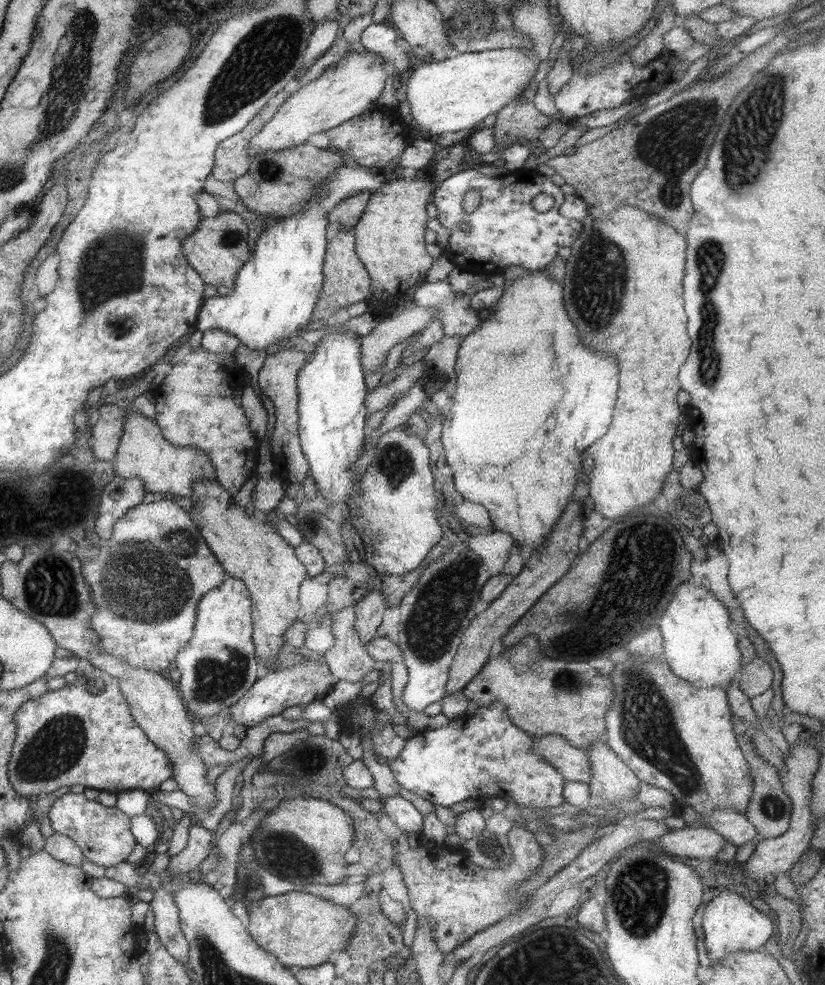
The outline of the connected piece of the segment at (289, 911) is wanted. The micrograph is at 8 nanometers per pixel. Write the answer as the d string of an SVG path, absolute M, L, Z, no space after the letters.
M301 889L280 896L264 897L263 900L252 904L249 911L246 922L250 936L262 950L273 954L278 962L281 962L287 969L290 969L291 966L306 968L322 965L324 962L328 963L331 954L339 950L346 950L348 939L356 927L357 919L356 914L349 909Z

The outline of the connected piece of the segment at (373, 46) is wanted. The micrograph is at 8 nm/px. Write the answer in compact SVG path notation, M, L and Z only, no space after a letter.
M372 23L362 33L362 46L376 55L380 55L397 75L397 82L403 82L412 71L409 58L404 50L397 46L396 40L400 36L398 30L387 26L387 23Z

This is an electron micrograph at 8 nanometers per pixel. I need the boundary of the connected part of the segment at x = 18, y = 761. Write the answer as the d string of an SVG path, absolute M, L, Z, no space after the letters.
M112 680L110 684L106 684L106 690L100 694L90 694L86 686L75 686L73 684L67 684L66 687L61 690L49 691L41 698L26 702L21 709L17 710L17 740L14 742L12 758L9 761L9 779L13 783L15 791L18 794L25 796L30 800L46 796L62 786L74 786L74 784L82 784L86 789L96 789L99 791L114 792L115 794L121 793L127 790L140 789L148 793L152 791L158 791L160 784L164 780L173 777L173 767L170 760L166 755L166 751L158 748L150 739L144 734L142 728L134 720L130 712L130 708L127 706L126 700L118 690L118 680Z

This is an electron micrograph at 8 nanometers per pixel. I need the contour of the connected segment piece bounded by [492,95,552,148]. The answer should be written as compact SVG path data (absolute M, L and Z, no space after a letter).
M518 95L497 112L492 135L498 148L511 144L515 136L537 141L551 120L552 117L543 115L532 101L522 100Z

